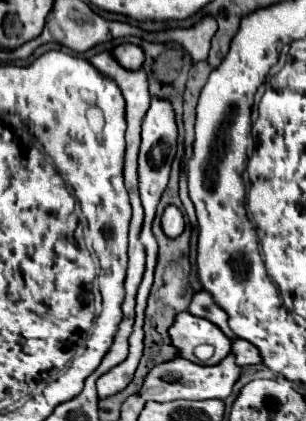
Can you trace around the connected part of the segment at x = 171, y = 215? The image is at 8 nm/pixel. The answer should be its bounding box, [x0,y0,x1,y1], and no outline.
[162,206,184,238]

